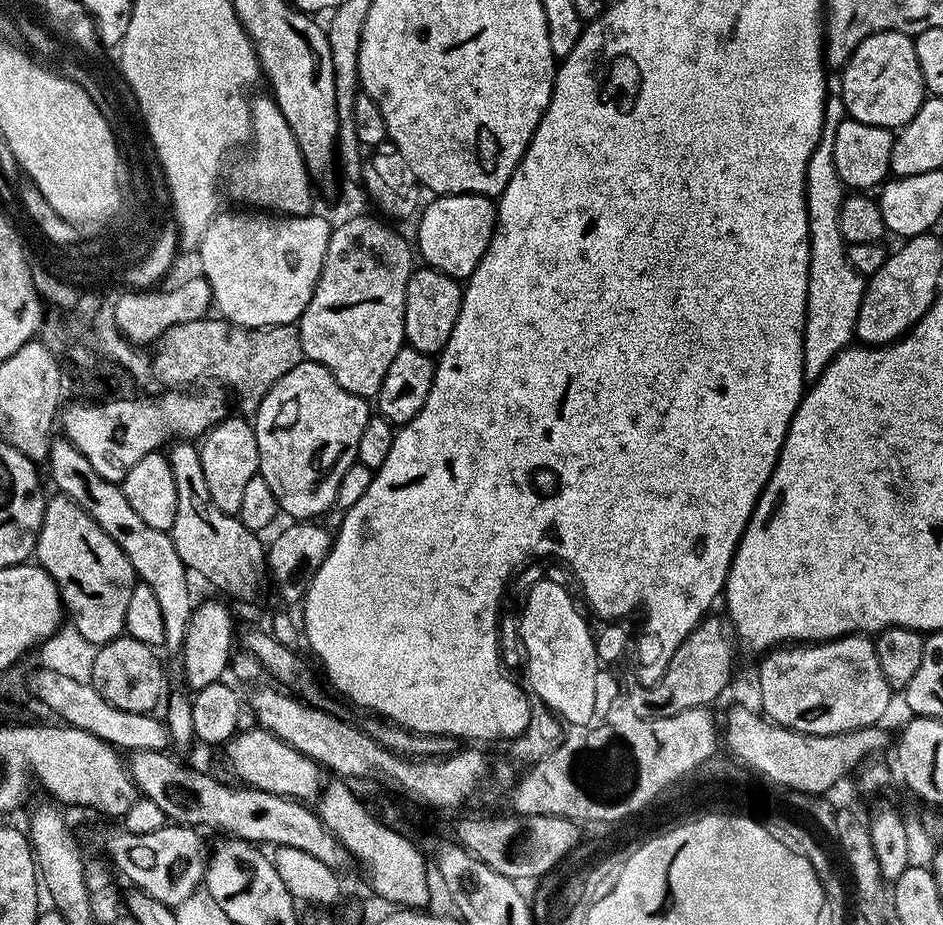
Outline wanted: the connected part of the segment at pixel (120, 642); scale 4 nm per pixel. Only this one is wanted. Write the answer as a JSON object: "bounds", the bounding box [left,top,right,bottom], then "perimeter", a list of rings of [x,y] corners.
{"bounds":[91,634,166,713],"perimeter":[[[122,634],[109,644],[101,644],[96,649],[93,662],[91,686],[118,710],[155,713],[166,696],[164,688],[164,668],[156,657],[157,649],[146,642],[138,642],[130,635]]]}

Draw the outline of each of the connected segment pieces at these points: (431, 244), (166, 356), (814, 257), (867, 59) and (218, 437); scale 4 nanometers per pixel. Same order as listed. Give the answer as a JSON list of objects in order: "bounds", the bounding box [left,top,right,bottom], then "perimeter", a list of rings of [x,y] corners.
[{"bounds":[415,195,496,282],"perimeter":[[[437,195],[433,204],[425,203],[422,211],[419,213],[420,225],[416,228],[415,247],[418,249],[420,256],[425,265],[429,268],[436,268],[442,274],[453,276],[455,280],[464,282],[469,276],[474,274],[478,262],[486,254],[486,250],[492,241],[492,232],[496,229],[496,204],[486,196],[442,196]]]},{"bounds":[150,318,305,413],"perimeter":[[[223,318],[215,319],[170,326],[155,340],[150,348],[155,383],[164,384],[160,386],[168,390],[184,390],[195,385],[195,380],[217,380],[229,393],[240,395],[241,413],[255,413],[264,395],[305,359],[299,327],[276,324],[272,328],[243,328]]]},{"bounds":[804,207,865,382],"perimeter":[[[813,207],[808,213],[808,245],[810,262],[808,263],[808,317],[804,319],[804,379],[815,382],[839,352],[853,343],[858,310],[864,297],[865,277],[854,270],[848,261],[846,242],[840,237],[836,212],[828,208]]]},{"bounds":[838,32,926,130],"perimeter":[[[875,32],[870,34],[856,47],[854,54],[842,69],[844,77],[840,80],[838,95],[844,101],[844,111],[858,122],[866,122],[870,126],[882,126],[899,130],[920,109],[920,104],[926,98],[926,89],[922,70],[918,66],[918,54],[913,37],[905,36],[903,32]]]},{"bounds":[198,414,260,516],"perimeter":[[[232,414],[214,425],[204,433],[198,447],[202,458],[202,471],[206,473],[206,490],[210,490],[210,498],[218,510],[227,516],[236,516],[242,506],[242,497],[250,478],[258,475],[260,455],[258,454],[258,438],[256,429],[239,415]]]}]

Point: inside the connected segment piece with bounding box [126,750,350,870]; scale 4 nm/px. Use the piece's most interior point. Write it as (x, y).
(186, 796)

